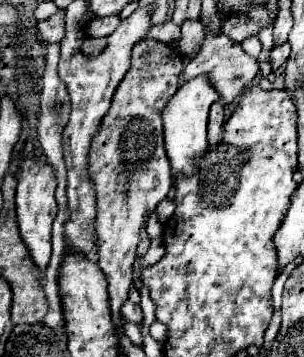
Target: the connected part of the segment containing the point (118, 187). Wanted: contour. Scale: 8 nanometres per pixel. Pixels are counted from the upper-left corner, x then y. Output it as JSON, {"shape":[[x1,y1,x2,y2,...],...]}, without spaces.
{"shape":[[154,38,138,42,132,50,130,70,116,88,110,110,102,118,98,134,92,142,88,170,96,190,98,266,108,280,112,322,118,332,122,330,120,308,128,300,132,286,136,246,140,240,150,238,146,232,148,212,154,212,172,186,168,156,164,154,160,112,168,98,176,94,182,70,184,58,174,46,162,44]]}

